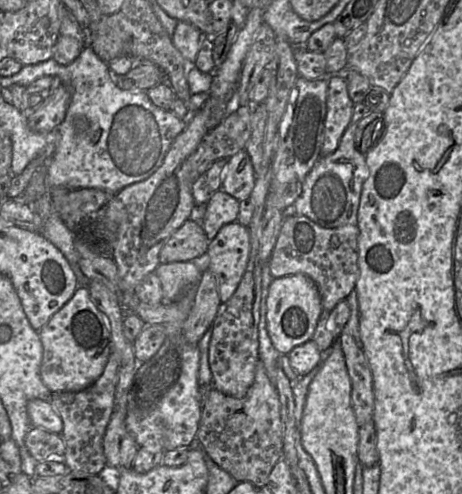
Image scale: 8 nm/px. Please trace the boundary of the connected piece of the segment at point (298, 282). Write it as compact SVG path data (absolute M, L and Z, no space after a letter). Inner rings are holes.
M303 274L274 278L269 286L266 305L267 331L280 354L288 354L294 347L312 339L323 310L316 285Z

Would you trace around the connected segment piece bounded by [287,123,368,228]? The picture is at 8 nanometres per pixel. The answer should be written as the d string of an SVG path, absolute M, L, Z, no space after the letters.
M351 123L345 130L338 148L327 156L320 156L312 169L309 171L302 185L301 194L289 209L287 214L295 213L305 216L324 228L336 228L345 225L358 224L358 209L363 185L368 177L366 155L359 152L355 146L356 125Z

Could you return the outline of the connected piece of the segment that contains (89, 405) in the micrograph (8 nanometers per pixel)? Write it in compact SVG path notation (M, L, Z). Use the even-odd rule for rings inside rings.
M110 354L101 376L89 387L77 392L52 393L50 401L63 421L62 437L66 450L63 461L68 471L99 475L107 466L103 439L114 410L118 363Z

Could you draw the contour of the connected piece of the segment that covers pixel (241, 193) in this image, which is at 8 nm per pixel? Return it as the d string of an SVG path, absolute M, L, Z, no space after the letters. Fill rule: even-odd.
M240 150L230 158L223 174L222 189L238 201L250 197L256 175L249 154Z

